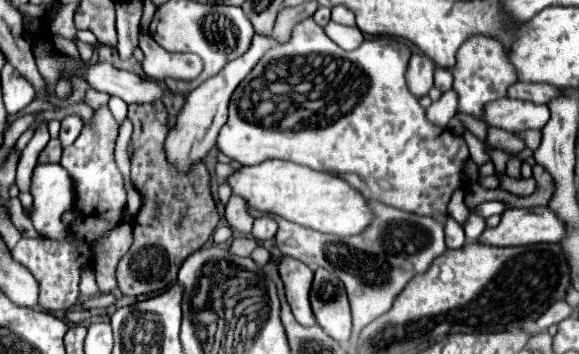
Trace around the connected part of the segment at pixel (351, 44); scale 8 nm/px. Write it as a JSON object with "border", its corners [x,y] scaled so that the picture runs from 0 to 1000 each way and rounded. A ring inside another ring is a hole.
{"border":[[[566,62],[560,73],[560,90],[563,90],[566,107],[573,107],[594,141],[611,141],[629,113],[625,90],[615,73],[611,79],[601,79],[601,73],[591,73],[591,68],[580,68],[580,62]]]}

